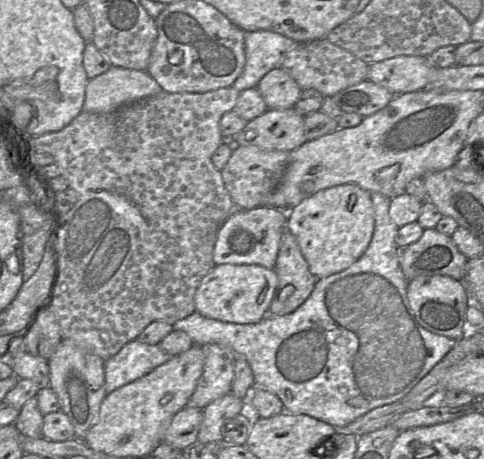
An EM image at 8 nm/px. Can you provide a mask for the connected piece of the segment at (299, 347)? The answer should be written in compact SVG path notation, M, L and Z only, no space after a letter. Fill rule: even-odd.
M370 193L375 227L364 254L347 269L317 278L315 287L295 311L283 316L267 315L257 323L233 323L203 316L197 311L176 321L173 330L186 332L193 345L221 344L248 361L254 385L276 394L291 414L305 414L335 428L343 428L360 416L386 404L400 401L452 349L456 340L435 334L417 321L407 298L407 283L396 244L399 227L389 216L391 199Z

